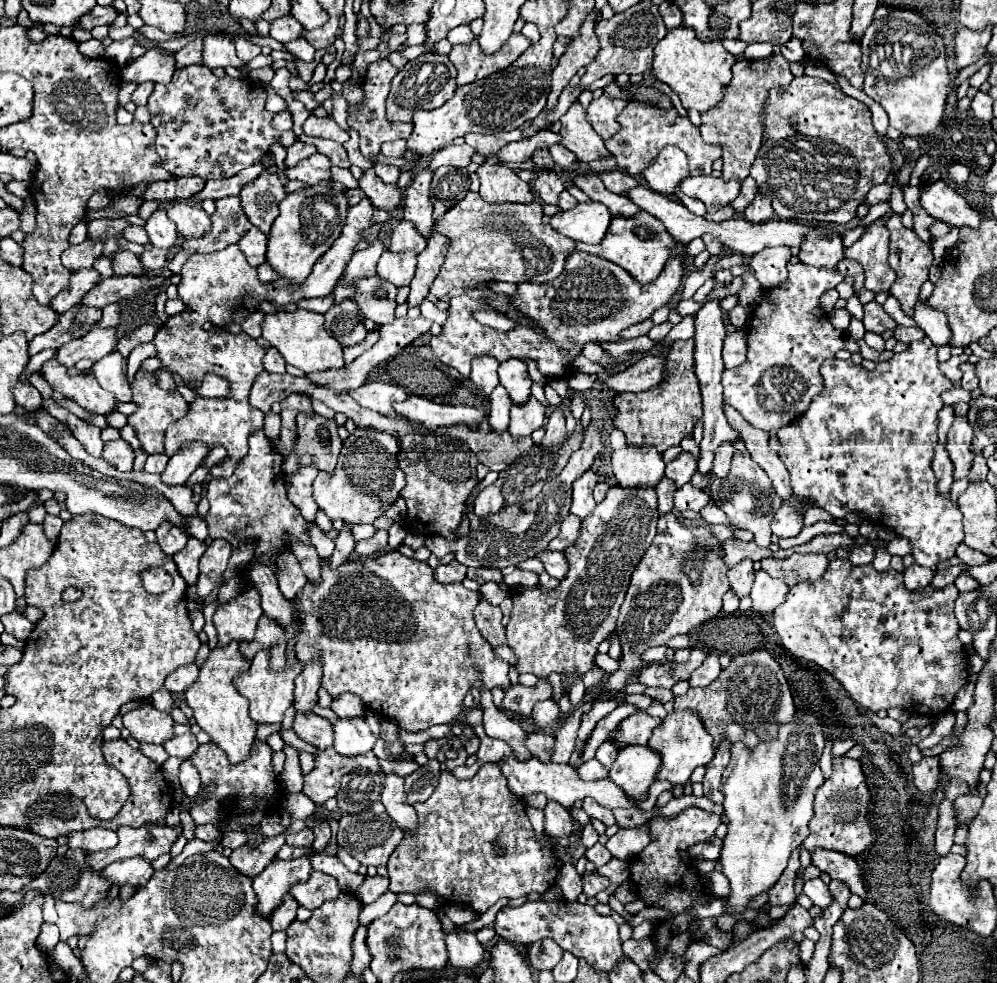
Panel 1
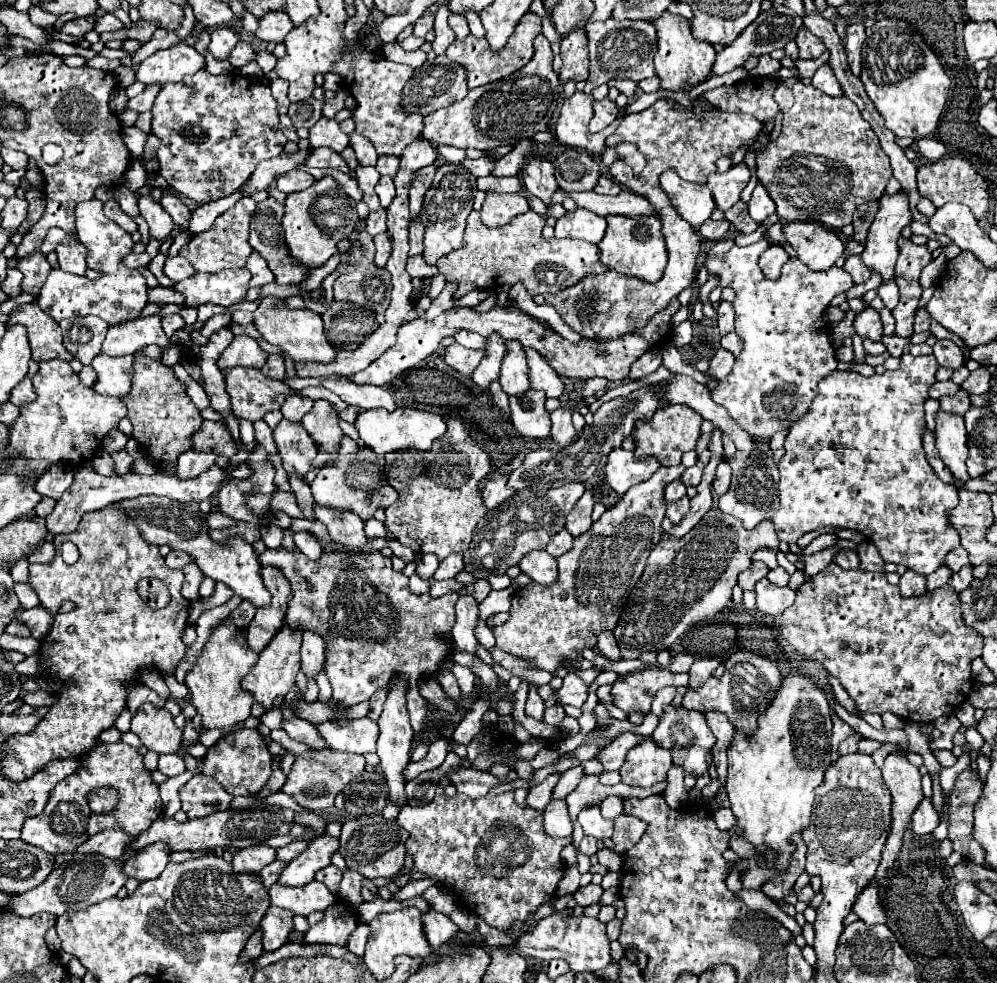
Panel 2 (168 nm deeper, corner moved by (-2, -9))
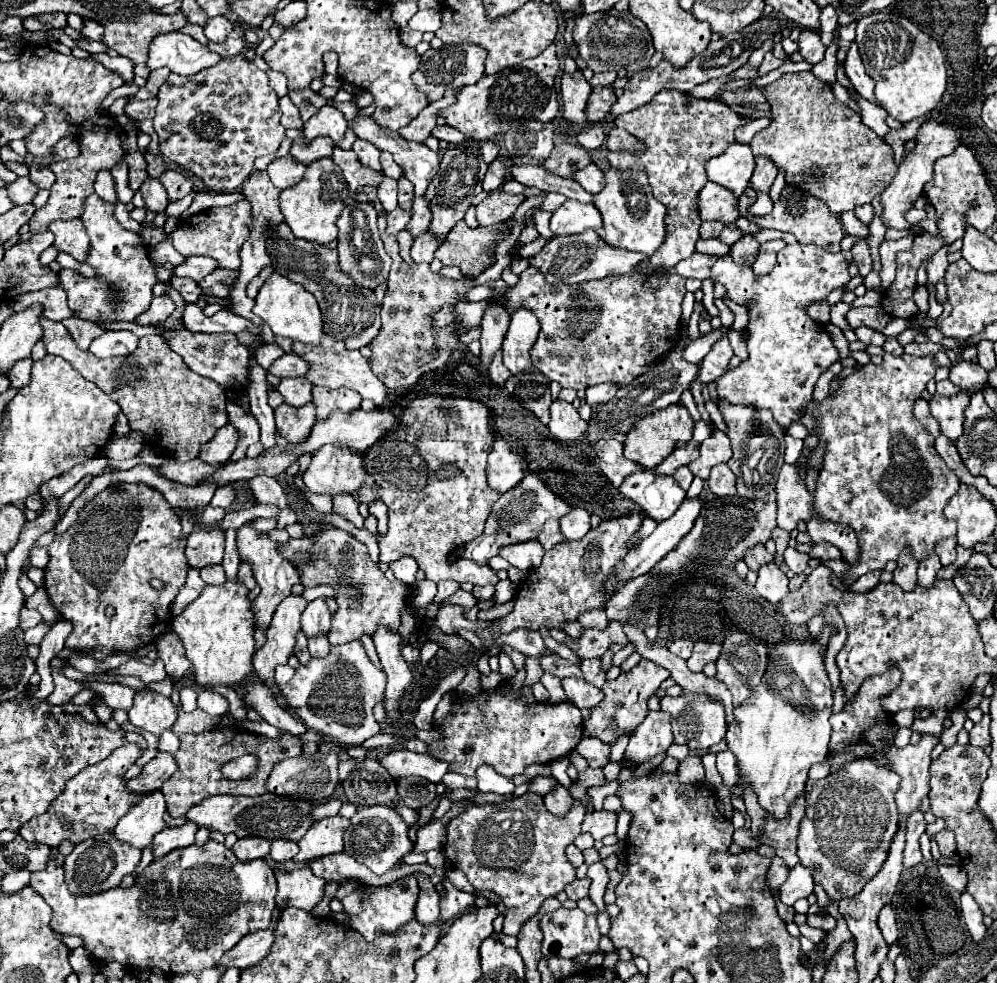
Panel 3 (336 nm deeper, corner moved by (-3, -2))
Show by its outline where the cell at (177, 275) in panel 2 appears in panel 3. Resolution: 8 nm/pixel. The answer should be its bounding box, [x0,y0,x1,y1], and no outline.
[173,256,219,282]

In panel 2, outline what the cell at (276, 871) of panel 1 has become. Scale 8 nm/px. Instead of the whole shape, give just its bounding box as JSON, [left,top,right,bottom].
[278,835,338,887]

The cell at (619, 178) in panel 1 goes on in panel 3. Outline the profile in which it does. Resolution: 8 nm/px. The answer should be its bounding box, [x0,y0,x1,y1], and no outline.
[573,164,603,194]

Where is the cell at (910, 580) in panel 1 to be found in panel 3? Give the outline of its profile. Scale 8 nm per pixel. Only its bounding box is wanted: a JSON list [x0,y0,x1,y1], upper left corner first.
[893,550,917,590]

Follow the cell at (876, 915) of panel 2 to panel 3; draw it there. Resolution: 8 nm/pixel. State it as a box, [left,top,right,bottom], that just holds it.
[879,906,899,946]

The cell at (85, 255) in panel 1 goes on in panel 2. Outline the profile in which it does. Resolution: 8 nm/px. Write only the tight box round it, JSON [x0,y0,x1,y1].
[56,245,88,275]

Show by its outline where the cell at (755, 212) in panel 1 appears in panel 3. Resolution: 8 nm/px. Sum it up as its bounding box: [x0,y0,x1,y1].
[751,156,779,192]

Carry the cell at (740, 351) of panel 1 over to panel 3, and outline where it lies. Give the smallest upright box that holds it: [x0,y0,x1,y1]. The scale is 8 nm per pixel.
[691,336,733,422]

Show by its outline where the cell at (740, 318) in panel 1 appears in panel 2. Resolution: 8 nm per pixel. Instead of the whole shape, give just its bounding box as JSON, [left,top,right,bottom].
[720,331,743,357]

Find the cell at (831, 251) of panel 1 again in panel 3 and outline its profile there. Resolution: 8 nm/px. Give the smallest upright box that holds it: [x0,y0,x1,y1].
[749,184,845,252]

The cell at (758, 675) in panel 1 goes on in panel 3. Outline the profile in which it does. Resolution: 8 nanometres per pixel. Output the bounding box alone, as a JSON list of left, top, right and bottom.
[717,632,767,706]

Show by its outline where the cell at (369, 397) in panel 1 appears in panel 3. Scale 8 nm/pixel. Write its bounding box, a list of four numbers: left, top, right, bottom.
[293,334,387,406]

